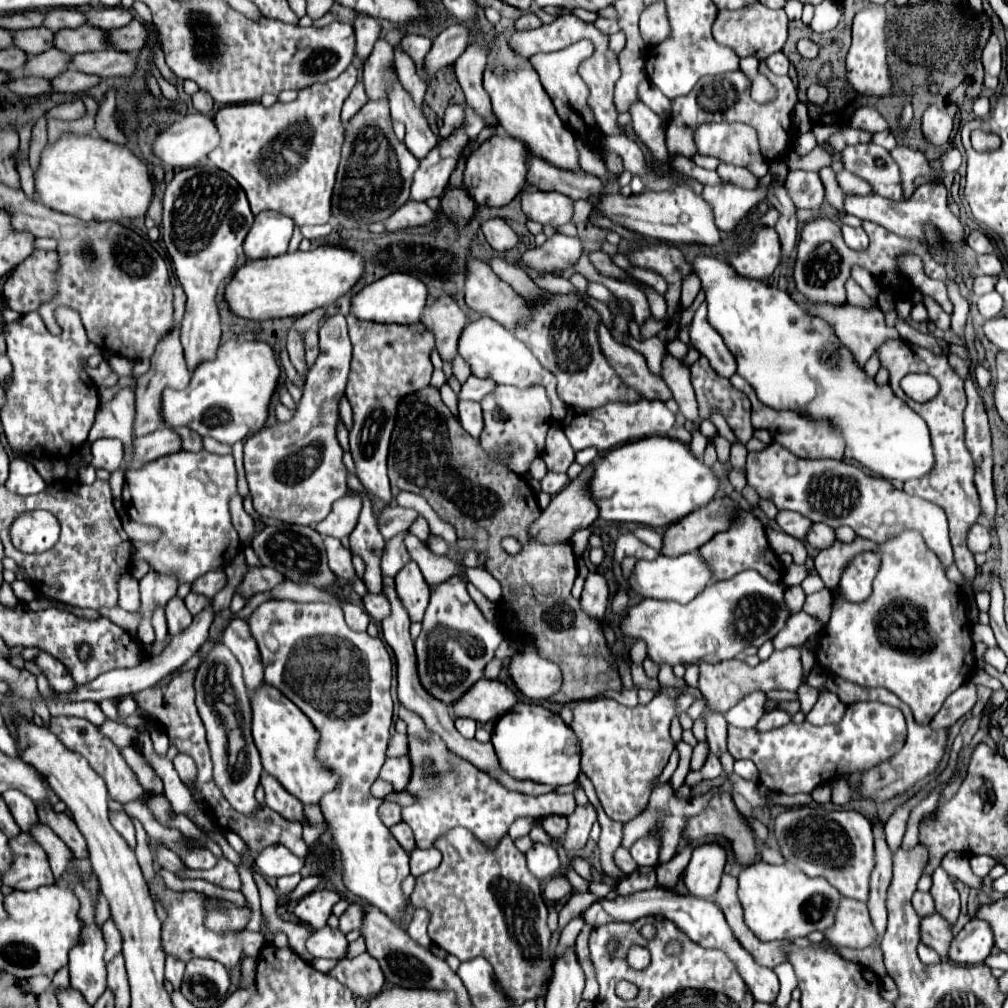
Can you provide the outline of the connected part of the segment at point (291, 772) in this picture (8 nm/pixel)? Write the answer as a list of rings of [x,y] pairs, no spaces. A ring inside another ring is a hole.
[[[261,683],[257,689],[249,691],[249,699],[251,731],[255,745],[261,753],[263,769],[303,803],[319,803],[323,793],[333,791],[333,787],[337,785],[337,777],[329,777],[329,773],[323,771],[315,759],[319,733],[315,731],[313,723],[273,685]]]

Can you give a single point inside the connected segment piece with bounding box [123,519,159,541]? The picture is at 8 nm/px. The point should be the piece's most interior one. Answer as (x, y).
(136, 532)

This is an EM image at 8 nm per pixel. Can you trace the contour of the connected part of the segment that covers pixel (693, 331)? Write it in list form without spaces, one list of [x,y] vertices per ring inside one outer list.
[[[705,303],[699,305],[693,315],[693,321],[689,327],[689,337],[691,337],[693,347],[709,359],[711,367],[719,375],[729,379],[735,373],[735,357],[727,349],[723,337],[709,325]]]

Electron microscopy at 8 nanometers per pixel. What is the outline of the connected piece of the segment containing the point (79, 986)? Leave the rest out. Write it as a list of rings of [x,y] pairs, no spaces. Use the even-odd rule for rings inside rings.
[[[75,881],[73,885],[73,891],[77,895],[77,899],[81,901],[81,909],[79,909],[79,919],[83,921],[83,931],[81,931],[81,939],[77,943],[77,947],[73,947],[69,951],[69,975],[71,975],[71,987],[75,991],[79,991],[85,1001],[89,1005],[93,1005],[105,991],[105,979],[107,979],[107,971],[105,971],[105,961],[103,961],[103,955],[105,955],[105,939],[103,939],[103,931],[101,927],[95,923],[95,899],[93,899],[93,893],[85,887],[85,881]]]

